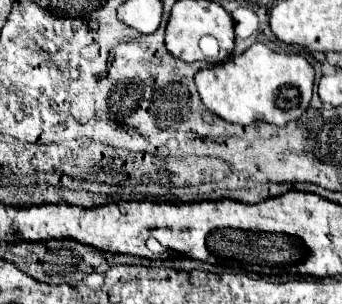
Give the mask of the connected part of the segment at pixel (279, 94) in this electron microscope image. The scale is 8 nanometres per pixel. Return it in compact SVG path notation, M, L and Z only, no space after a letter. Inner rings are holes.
M252 44L240 56L234 56L216 66L202 68L194 76L194 82L198 86L202 102L226 122L268 122L286 126L288 122L298 120L310 104L314 68L300 54L278 54L264 44Z

